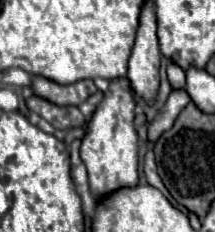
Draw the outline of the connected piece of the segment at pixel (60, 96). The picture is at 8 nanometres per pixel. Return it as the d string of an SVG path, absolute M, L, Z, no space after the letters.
M37 76L33 80L33 92L57 106L79 106L83 104L91 94L97 92L97 86L93 80L79 80L75 84L57 84L53 80L47 80L43 76Z

